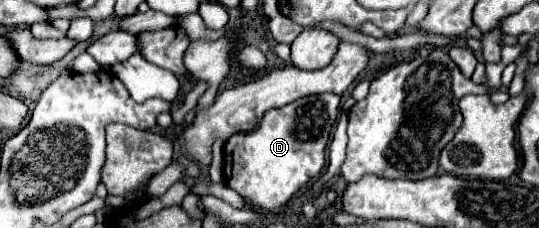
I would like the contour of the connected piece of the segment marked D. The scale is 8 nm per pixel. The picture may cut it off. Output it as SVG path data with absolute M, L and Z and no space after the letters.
M313 94L295 100L283 108L273 108L265 112L261 126L253 134L235 134L225 144L225 182L229 188L239 192L247 202L263 210L275 210L283 206L301 186L317 178L325 166L325 146L329 140L331 126L337 120L337 110L341 106L341 96L337 94Z

